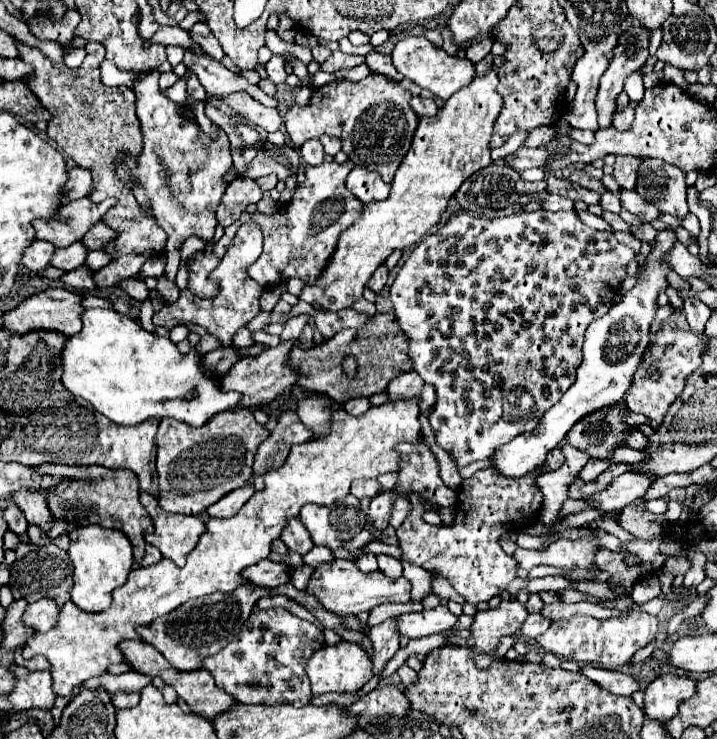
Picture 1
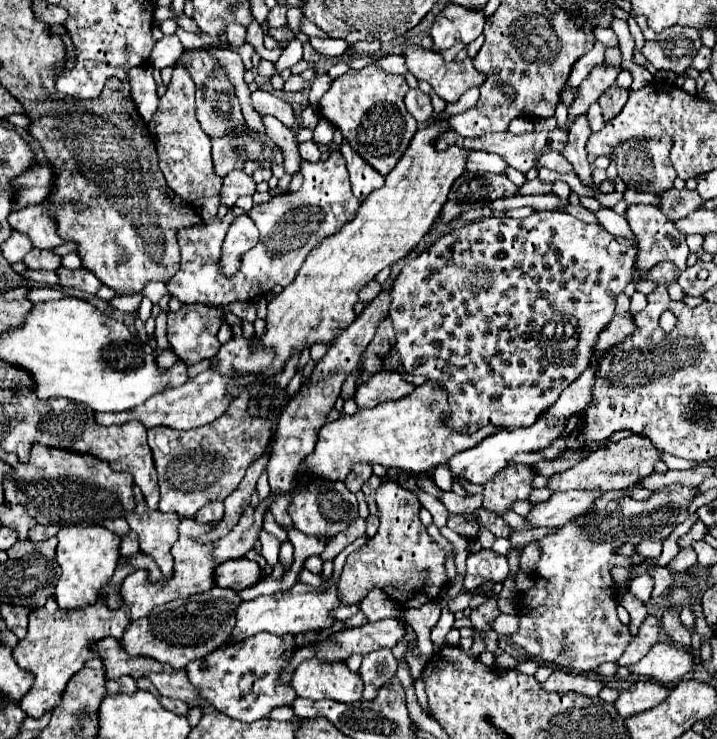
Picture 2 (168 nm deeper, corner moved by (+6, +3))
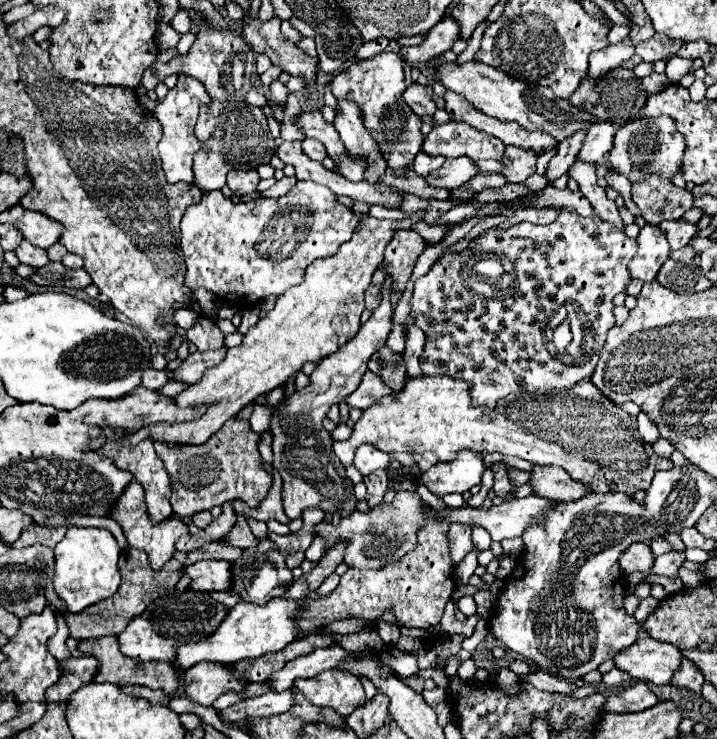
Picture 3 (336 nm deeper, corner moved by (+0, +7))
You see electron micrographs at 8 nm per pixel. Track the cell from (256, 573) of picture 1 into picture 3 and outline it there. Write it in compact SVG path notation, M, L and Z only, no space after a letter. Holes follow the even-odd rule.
M198 561L182 567L180 573L190 577L188 589L192 591L228 591L230 589L230 563L228 561Z

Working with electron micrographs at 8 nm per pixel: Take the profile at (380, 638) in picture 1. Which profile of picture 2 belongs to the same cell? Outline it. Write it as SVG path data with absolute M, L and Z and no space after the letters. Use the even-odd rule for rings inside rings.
M388 647L372 651L370 655L364 655L362 667L360 667L362 679L364 679L364 697L366 701L372 701L376 697L376 691L390 683L390 679L396 673L396 657Z

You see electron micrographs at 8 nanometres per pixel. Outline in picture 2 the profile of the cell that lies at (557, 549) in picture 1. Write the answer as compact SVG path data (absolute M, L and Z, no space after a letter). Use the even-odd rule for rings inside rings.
M670 485L654 491L654 495L646 501L634 501L622 495L622 491L608 491L586 515L566 523L558 533L540 539L542 557L536 569L536 587L520 597L520 629L512 635L512 641L520 645L532 659L576 673L596 671L606 661L618 661L632 641L632 635L628 625L618 619L616 612L614 581L610 579L610 569L618 565L614 551L622 543L640 543L642 537L664 541L674 527L686 519L686 509L694 495L698 495L698 489L684 485Z

